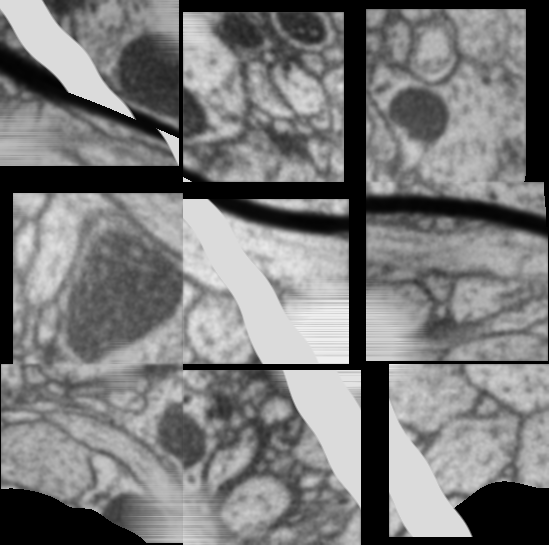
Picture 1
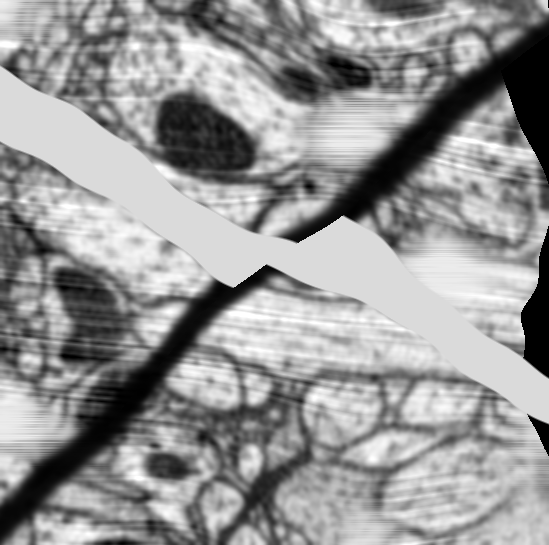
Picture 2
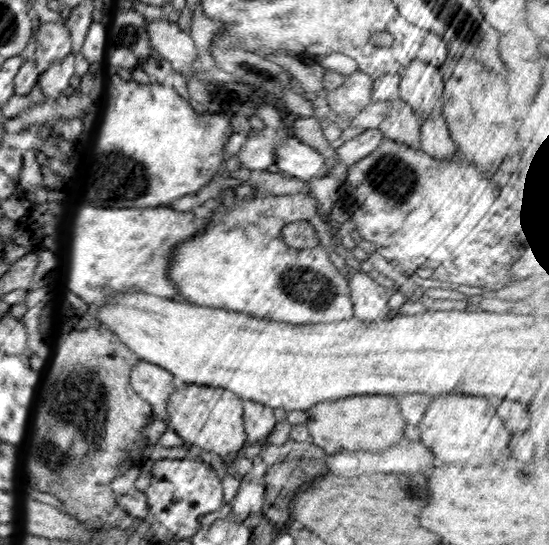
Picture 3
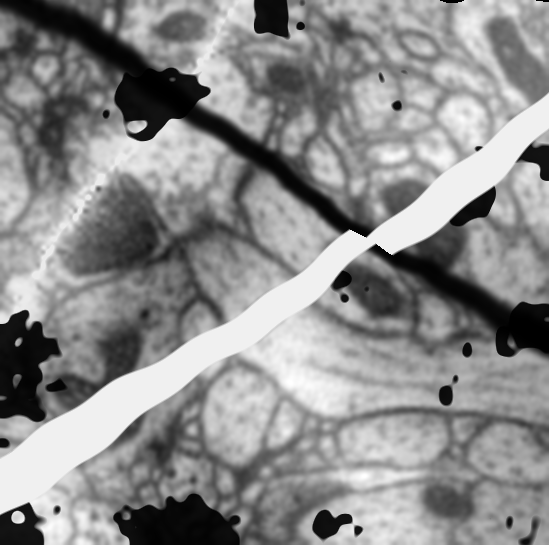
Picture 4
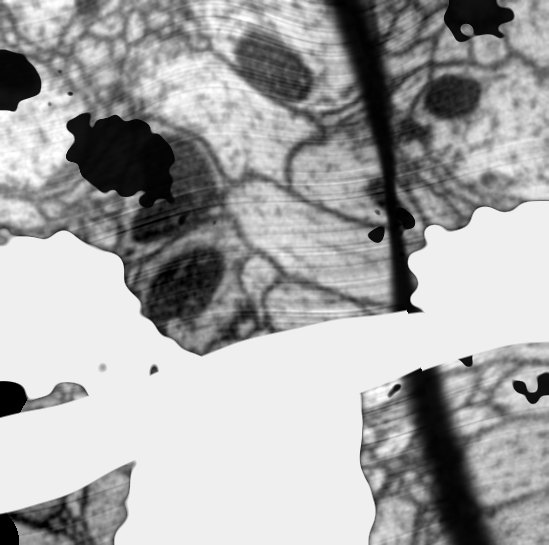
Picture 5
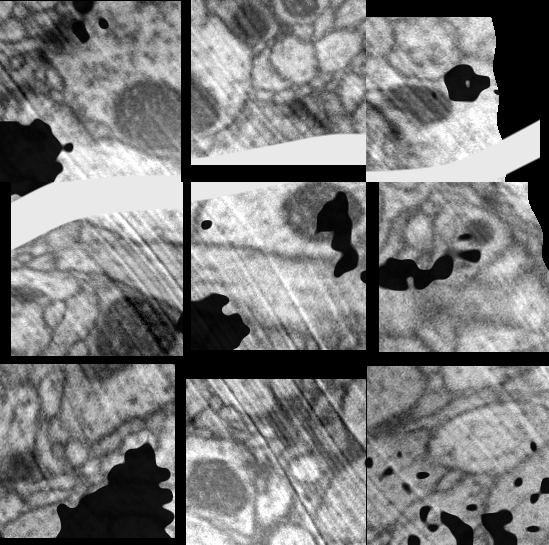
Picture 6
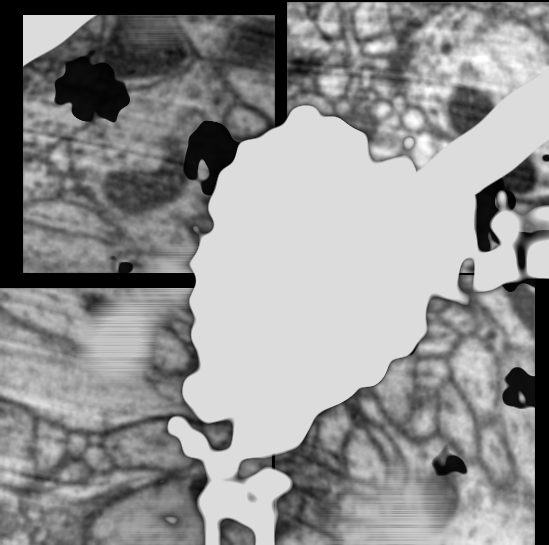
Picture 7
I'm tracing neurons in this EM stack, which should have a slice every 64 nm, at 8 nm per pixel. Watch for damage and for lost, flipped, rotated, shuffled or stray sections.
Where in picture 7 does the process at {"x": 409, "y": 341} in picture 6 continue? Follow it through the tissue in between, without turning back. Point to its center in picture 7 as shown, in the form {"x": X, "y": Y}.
{"x": 169, "y": 444}

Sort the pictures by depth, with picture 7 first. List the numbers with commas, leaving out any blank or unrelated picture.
7, 4, 3, 5, 2, 1, 6

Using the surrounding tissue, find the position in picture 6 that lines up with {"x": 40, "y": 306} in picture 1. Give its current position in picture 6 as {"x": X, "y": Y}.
{"x": 75, "y": 340}

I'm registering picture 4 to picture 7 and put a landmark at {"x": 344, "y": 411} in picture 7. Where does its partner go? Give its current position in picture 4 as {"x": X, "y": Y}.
{"x": 316, "y": 122}

